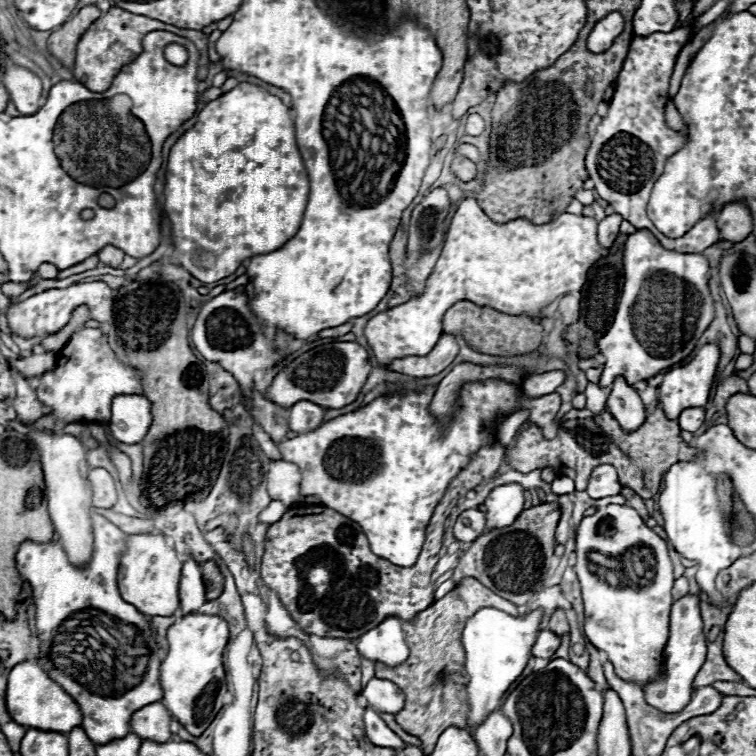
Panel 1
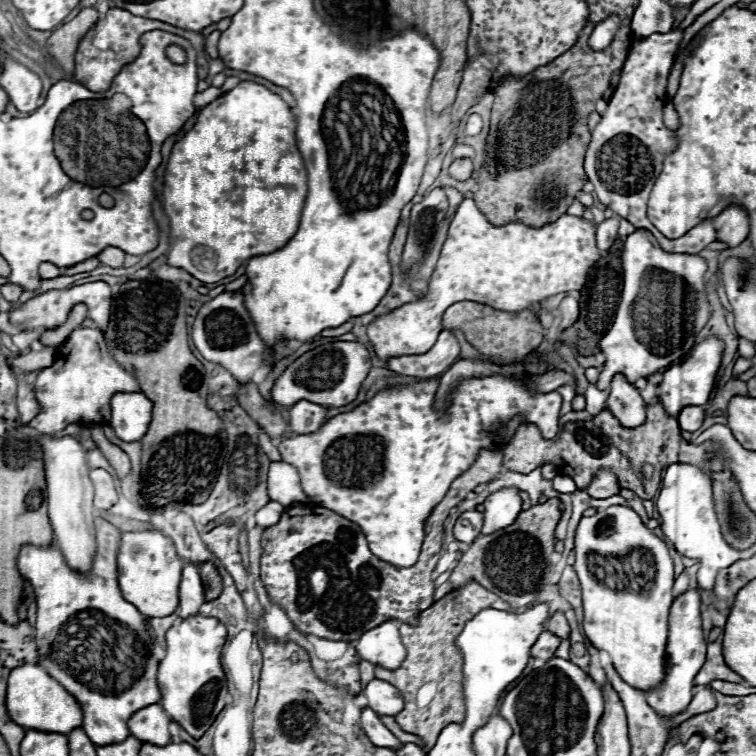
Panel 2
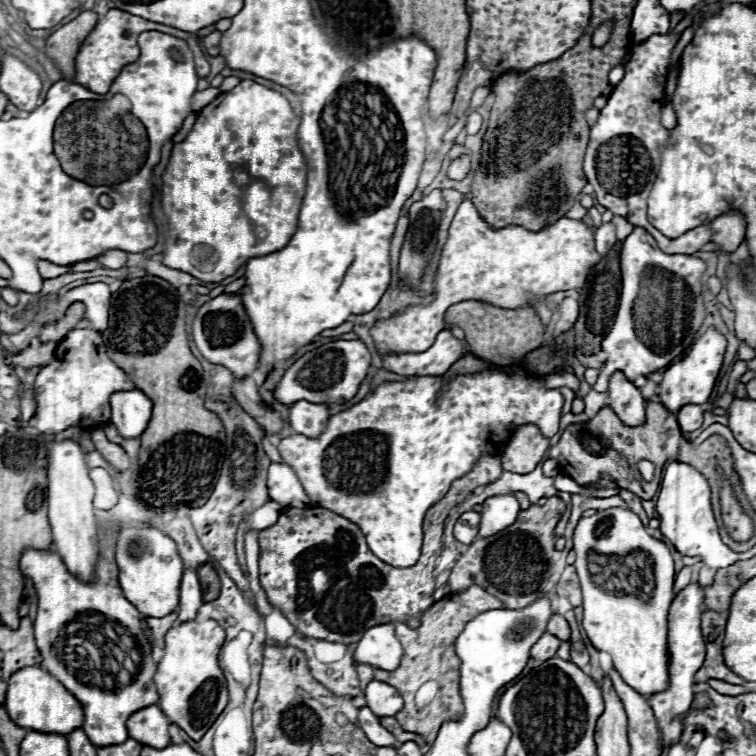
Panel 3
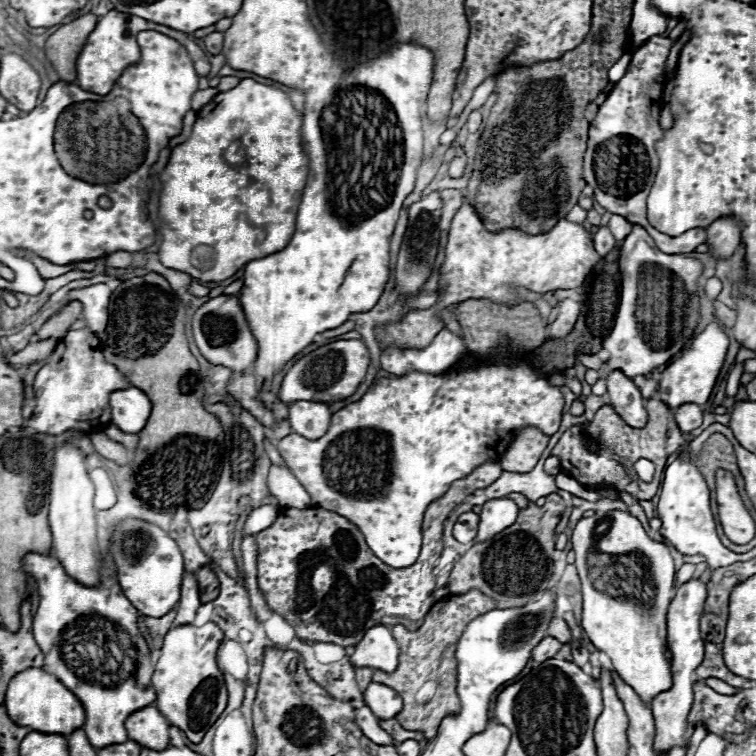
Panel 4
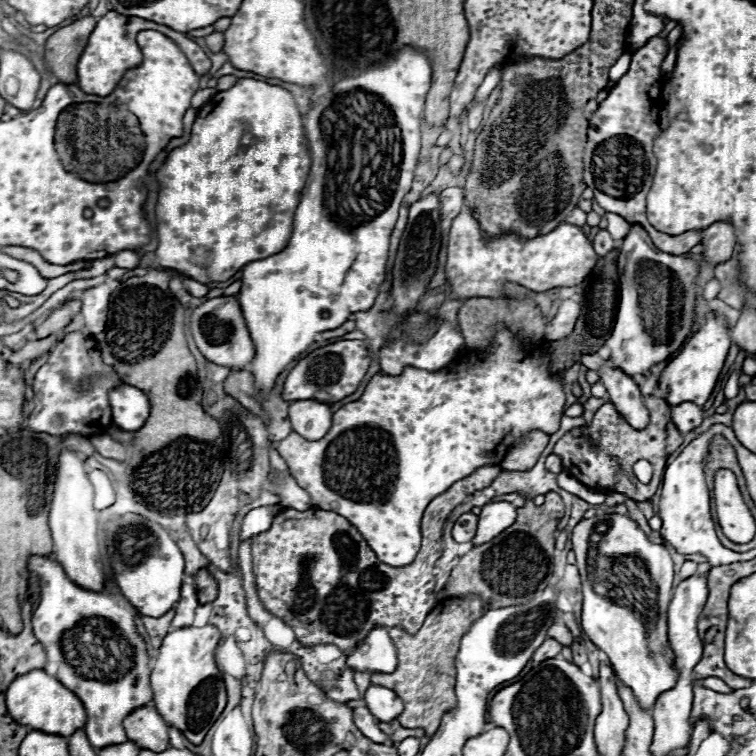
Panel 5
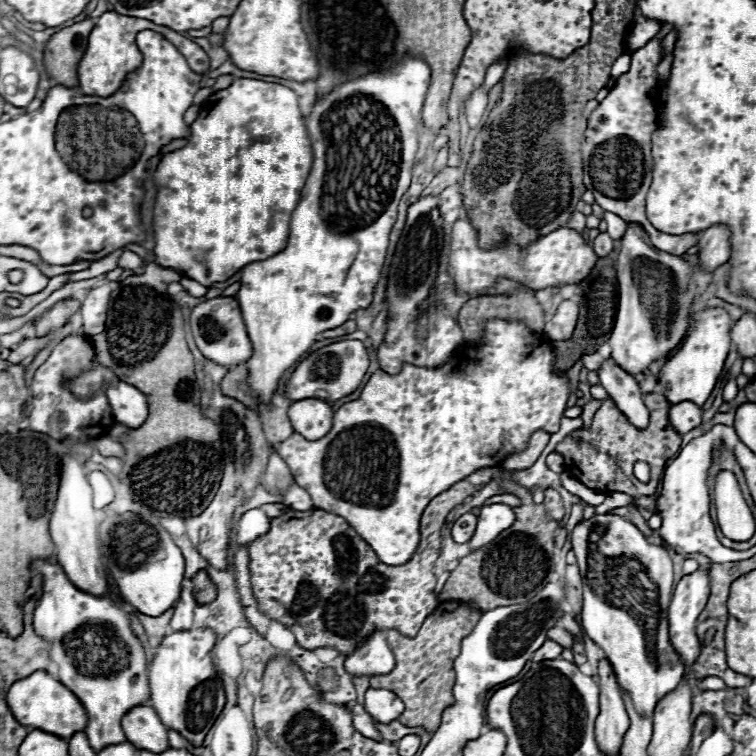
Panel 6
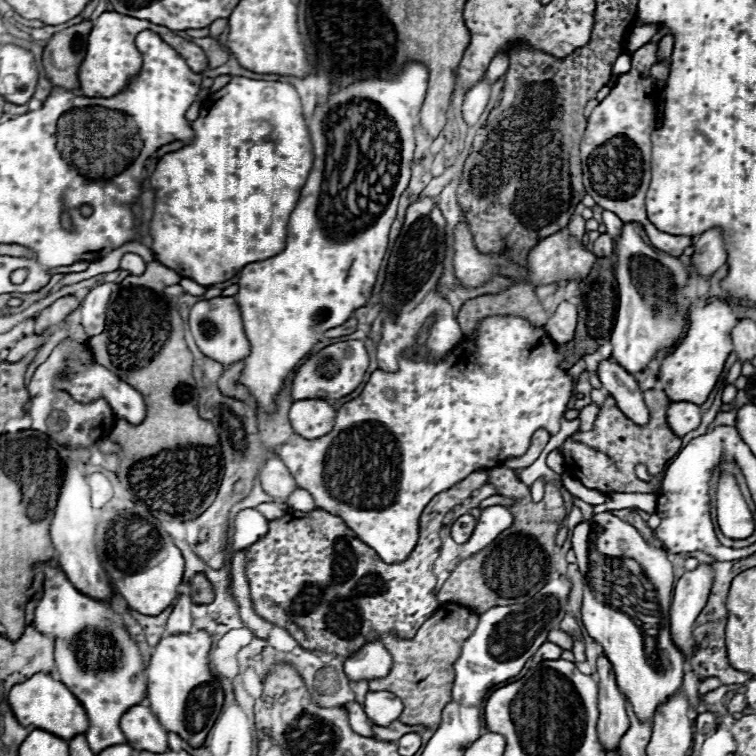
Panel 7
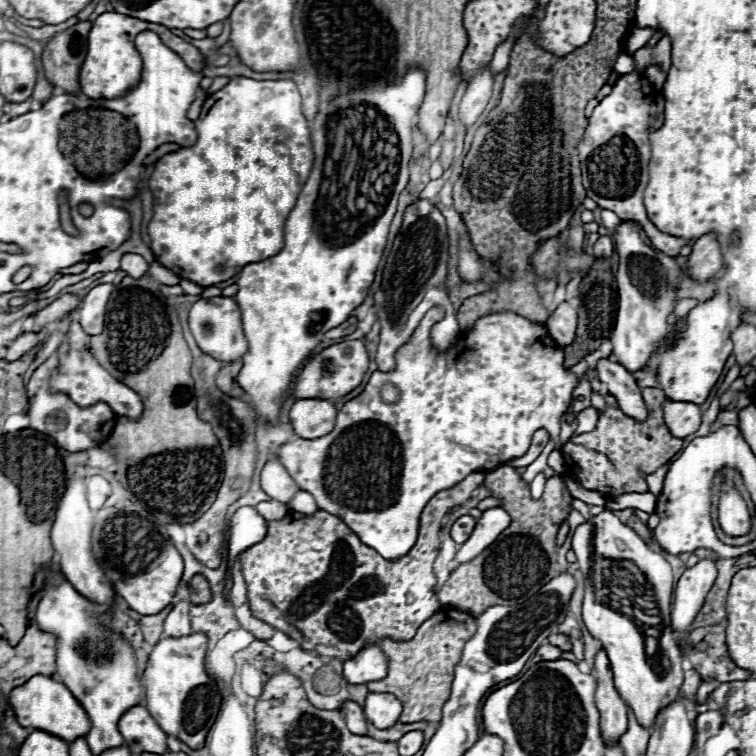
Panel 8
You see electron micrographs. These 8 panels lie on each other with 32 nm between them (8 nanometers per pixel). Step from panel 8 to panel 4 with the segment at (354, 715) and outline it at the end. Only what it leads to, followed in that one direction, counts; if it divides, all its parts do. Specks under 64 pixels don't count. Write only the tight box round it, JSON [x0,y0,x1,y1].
[356,706,394,746]

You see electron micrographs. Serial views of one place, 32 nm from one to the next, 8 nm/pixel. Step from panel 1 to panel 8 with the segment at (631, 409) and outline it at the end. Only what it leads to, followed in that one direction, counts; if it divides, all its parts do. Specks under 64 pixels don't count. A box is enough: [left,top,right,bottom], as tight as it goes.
[596,358,646,420]

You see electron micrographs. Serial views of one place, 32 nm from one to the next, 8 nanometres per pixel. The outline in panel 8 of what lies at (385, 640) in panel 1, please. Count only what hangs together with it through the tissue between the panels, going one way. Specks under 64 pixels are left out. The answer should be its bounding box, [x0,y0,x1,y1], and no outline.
[344,644,386,684]

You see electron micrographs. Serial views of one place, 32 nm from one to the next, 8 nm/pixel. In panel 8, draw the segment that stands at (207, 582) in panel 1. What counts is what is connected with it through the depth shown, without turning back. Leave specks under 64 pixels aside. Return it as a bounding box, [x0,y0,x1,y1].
[188,574,212,604]

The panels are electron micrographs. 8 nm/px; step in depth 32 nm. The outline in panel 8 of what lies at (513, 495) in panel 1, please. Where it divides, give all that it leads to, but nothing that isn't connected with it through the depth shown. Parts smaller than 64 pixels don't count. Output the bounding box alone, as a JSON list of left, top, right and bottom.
[456,508,510,564]

